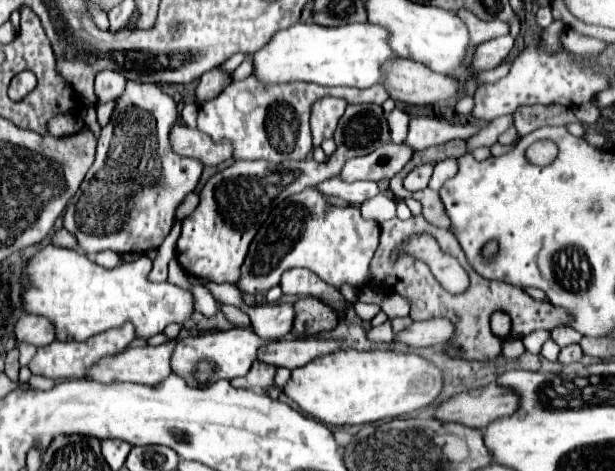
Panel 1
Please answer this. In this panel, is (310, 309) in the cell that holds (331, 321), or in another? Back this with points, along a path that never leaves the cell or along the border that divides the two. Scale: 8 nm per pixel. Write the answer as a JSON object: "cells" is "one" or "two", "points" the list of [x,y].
{"cells":"one","points":[[321,320]]}

